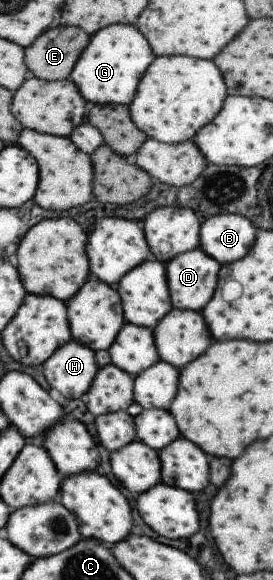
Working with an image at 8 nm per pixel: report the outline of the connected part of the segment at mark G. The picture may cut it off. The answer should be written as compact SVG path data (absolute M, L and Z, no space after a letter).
M113 24L92 36L91 45L76 63L71 79L80 87L84 99L91 105L129 105L142 73L154 58L155 53L151 45L138 28L126 24Z

